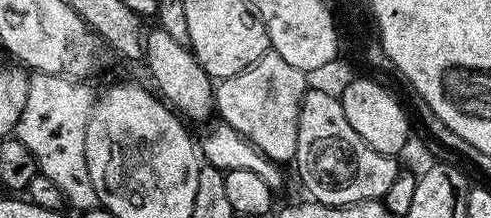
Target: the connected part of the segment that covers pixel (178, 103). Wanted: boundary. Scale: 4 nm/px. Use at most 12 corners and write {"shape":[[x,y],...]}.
{"shape":[[144,34],[156,92],[182,118],[215,113],[215,81],[188,45]]}

